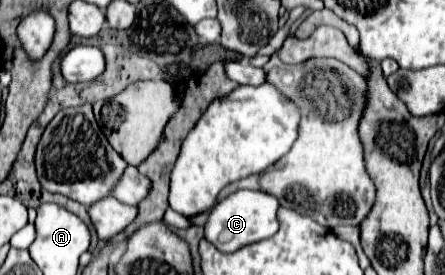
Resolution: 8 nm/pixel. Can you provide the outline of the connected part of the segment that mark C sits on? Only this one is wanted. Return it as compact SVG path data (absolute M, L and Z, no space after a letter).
M252 189L236 191L212 209L206 223L206 239L224 253L232 253L250 243L268 239L280 229L278 209L280 209L280 201L274 195L268 195L264 191L252 191Z

